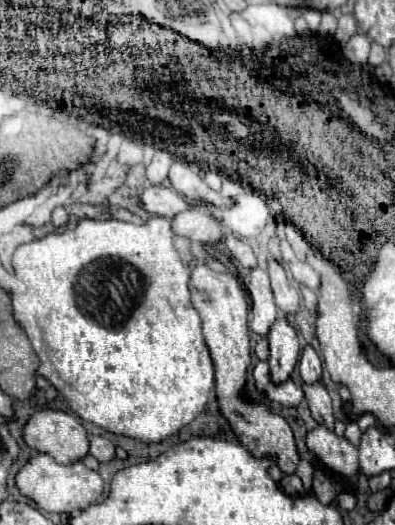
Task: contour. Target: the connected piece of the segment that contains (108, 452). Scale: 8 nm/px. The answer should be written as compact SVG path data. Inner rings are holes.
M91 436L89 454L95 456L99 462L109 462L115 456L115 446L111 440L107 440L103 436Z

